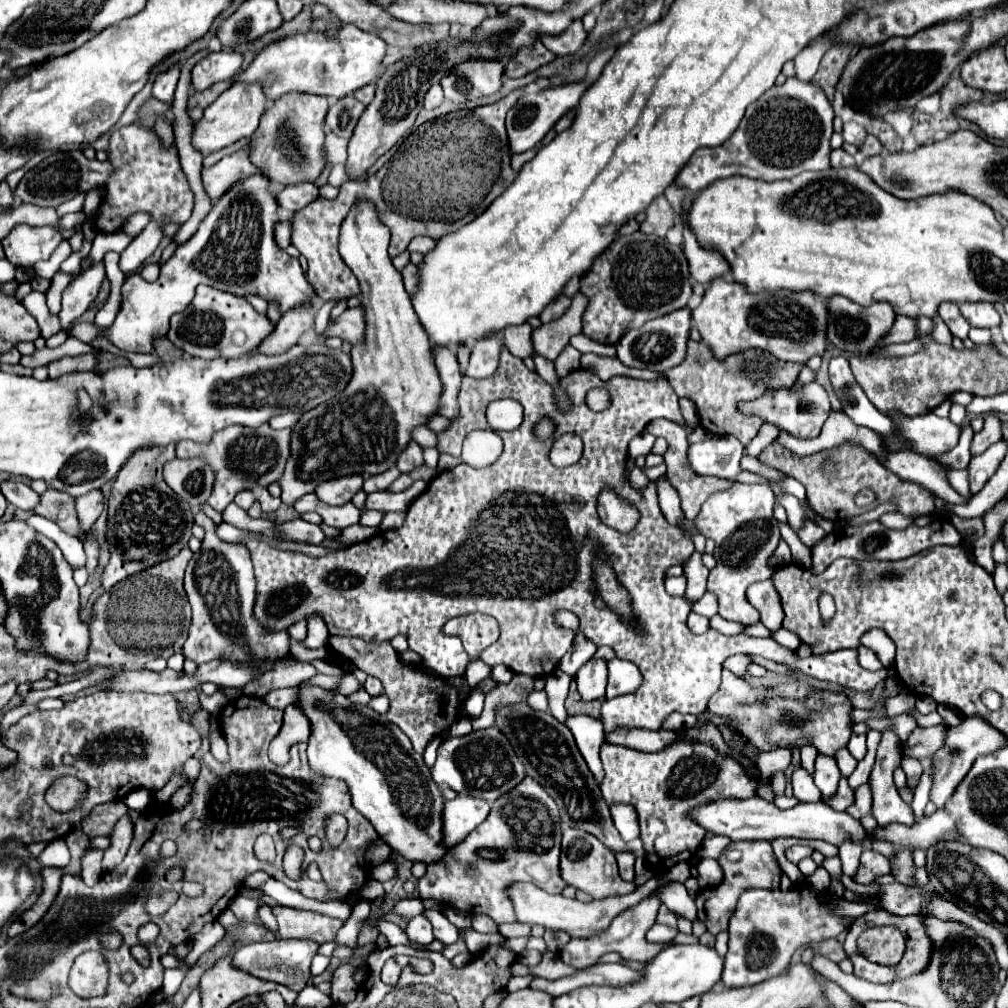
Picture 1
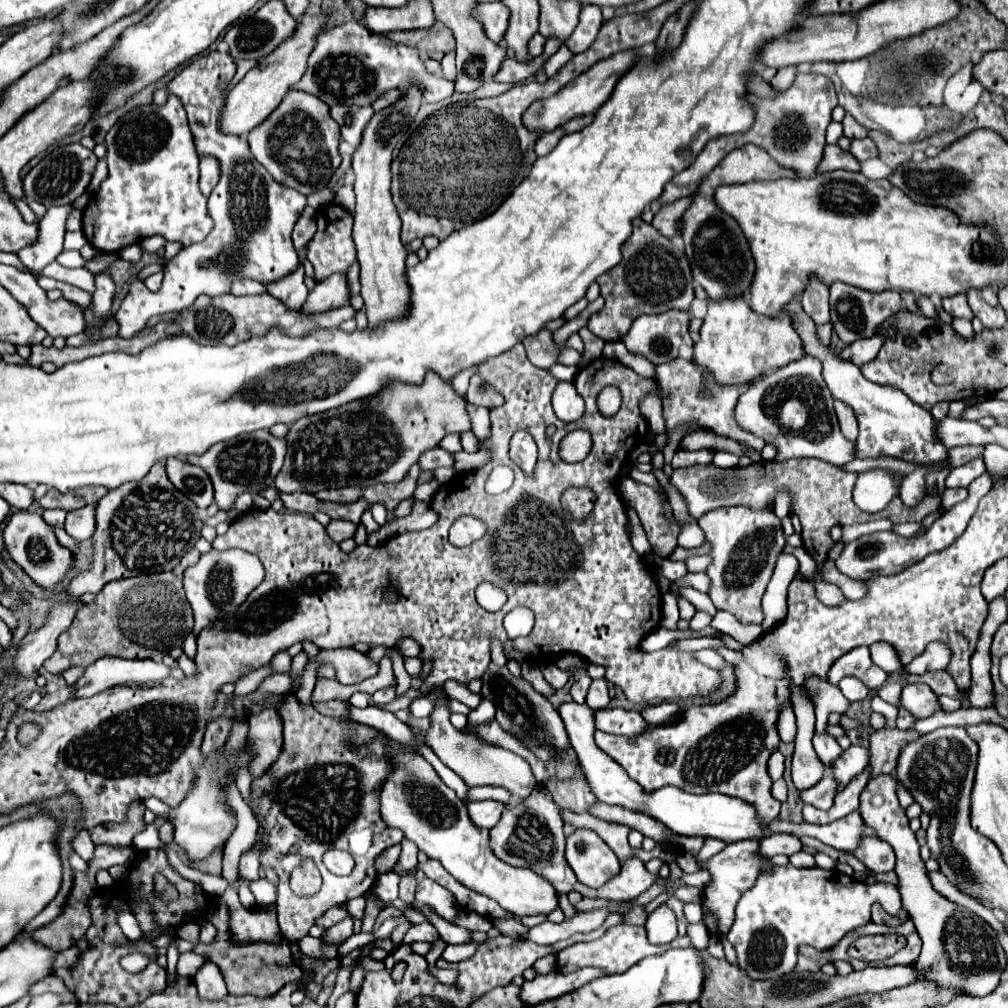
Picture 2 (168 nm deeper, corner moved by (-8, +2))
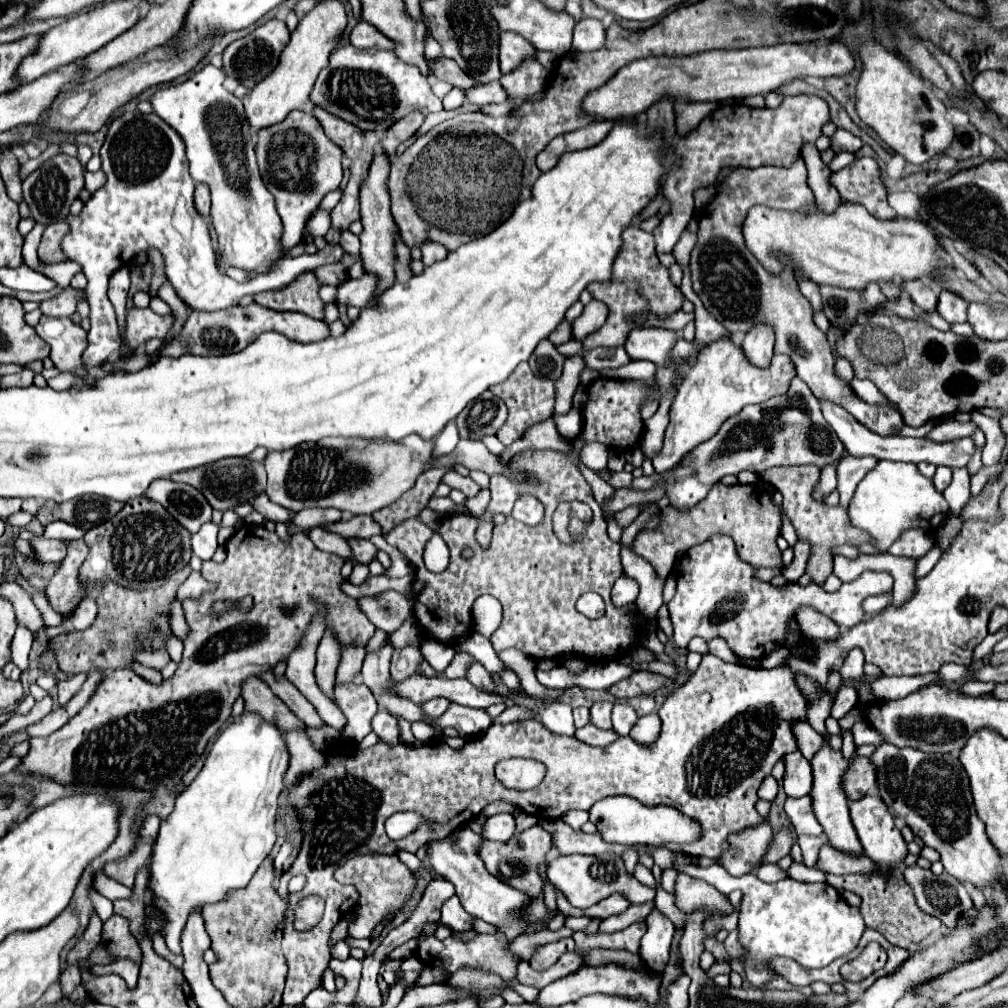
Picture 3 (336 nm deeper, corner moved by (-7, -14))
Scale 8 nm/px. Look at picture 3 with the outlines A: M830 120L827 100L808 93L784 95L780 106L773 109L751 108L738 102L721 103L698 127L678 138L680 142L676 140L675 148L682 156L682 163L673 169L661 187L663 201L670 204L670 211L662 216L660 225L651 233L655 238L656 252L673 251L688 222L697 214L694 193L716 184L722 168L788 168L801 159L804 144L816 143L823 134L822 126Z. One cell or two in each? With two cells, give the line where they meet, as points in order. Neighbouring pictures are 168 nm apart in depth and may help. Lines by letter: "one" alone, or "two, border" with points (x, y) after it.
A: one

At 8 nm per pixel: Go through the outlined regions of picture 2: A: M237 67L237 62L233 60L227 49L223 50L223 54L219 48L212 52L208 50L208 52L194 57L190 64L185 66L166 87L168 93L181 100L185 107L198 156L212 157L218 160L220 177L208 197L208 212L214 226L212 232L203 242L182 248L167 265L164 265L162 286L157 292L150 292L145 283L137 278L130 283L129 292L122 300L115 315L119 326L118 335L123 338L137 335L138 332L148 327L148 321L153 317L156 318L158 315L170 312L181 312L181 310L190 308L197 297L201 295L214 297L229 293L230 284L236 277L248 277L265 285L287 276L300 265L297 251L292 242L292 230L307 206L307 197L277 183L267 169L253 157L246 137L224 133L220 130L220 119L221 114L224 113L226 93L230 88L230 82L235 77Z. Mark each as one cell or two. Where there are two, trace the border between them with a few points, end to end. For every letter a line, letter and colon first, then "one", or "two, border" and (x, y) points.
A: one

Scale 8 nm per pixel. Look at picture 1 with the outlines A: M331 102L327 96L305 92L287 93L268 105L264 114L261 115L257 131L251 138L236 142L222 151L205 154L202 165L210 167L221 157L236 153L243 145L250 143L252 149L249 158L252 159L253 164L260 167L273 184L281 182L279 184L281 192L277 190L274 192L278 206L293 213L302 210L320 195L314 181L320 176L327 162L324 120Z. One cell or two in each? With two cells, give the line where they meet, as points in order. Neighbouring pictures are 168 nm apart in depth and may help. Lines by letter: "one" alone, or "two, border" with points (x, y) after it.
A: two, border (314, 182), (305, 180), (281, 186)

